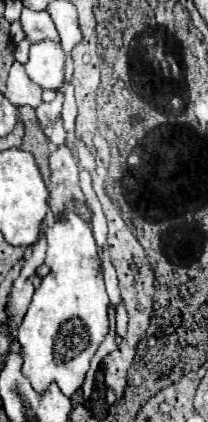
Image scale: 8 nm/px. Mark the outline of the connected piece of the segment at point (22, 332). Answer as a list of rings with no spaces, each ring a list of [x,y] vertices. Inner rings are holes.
[[[64,213],[62,217],[52,217],[52,223],[42,223],[42,231],[48,241],[48,251],[44,263],[48,265],[50,273],[42,277],[40,287],[34,291],[32,303],[28,307],[28,313],[18,329],[18,343],[22,345],[24,353],[24,365],[22,373],[30,379],[32,387],[38,393],[44,393],[46,387],[56,381],[60,391],[66,397],[72,397],[76,389],[82,387],[90,359],[94,357],[98,345],[104,341],[108,333],[108,295],[104,289],[102,279],[102,263],[96,247],[96,239],[92,235],[92,227],[80,219],[76,213]]]

